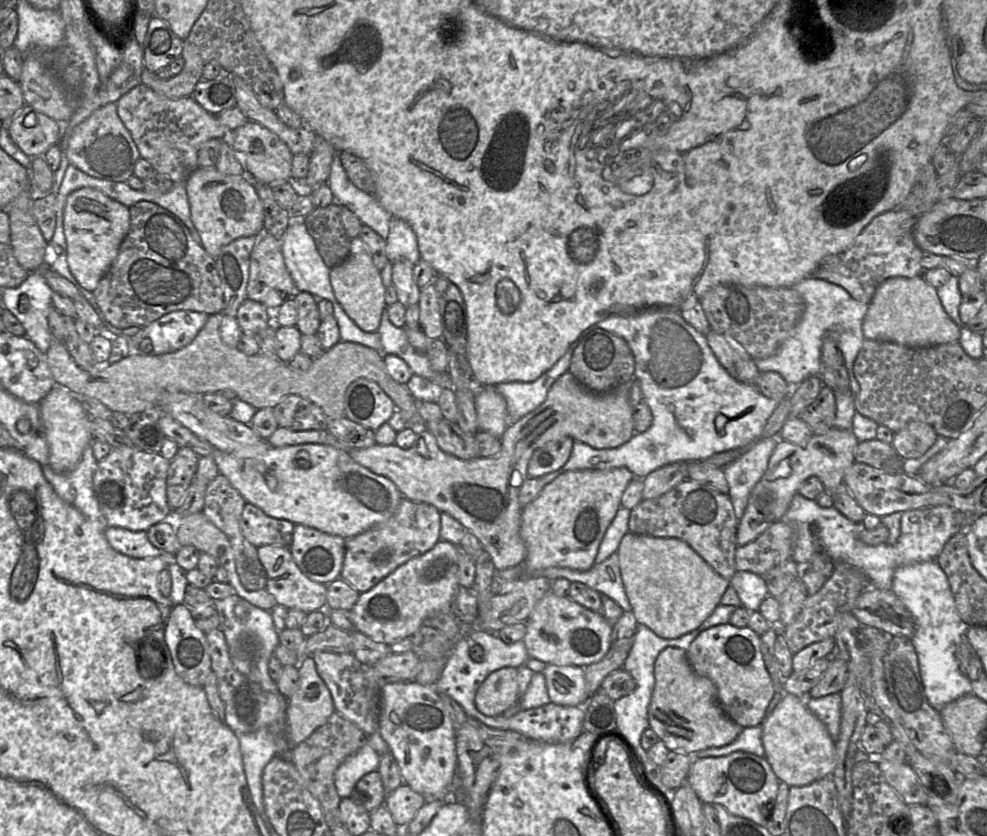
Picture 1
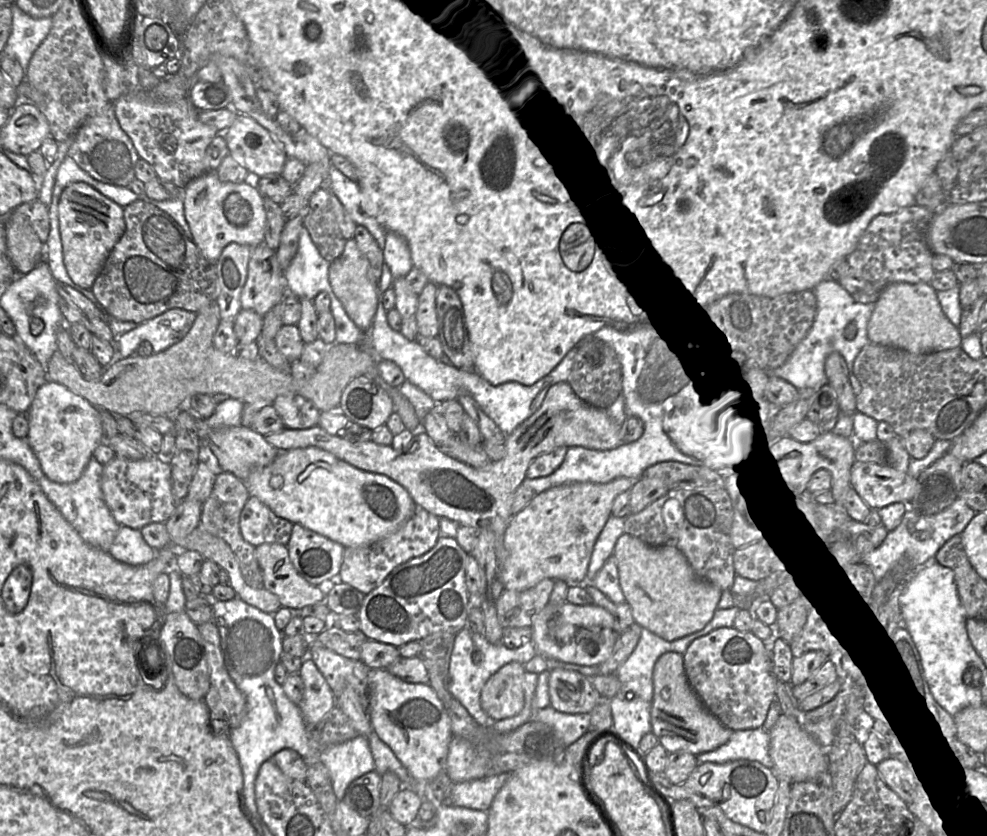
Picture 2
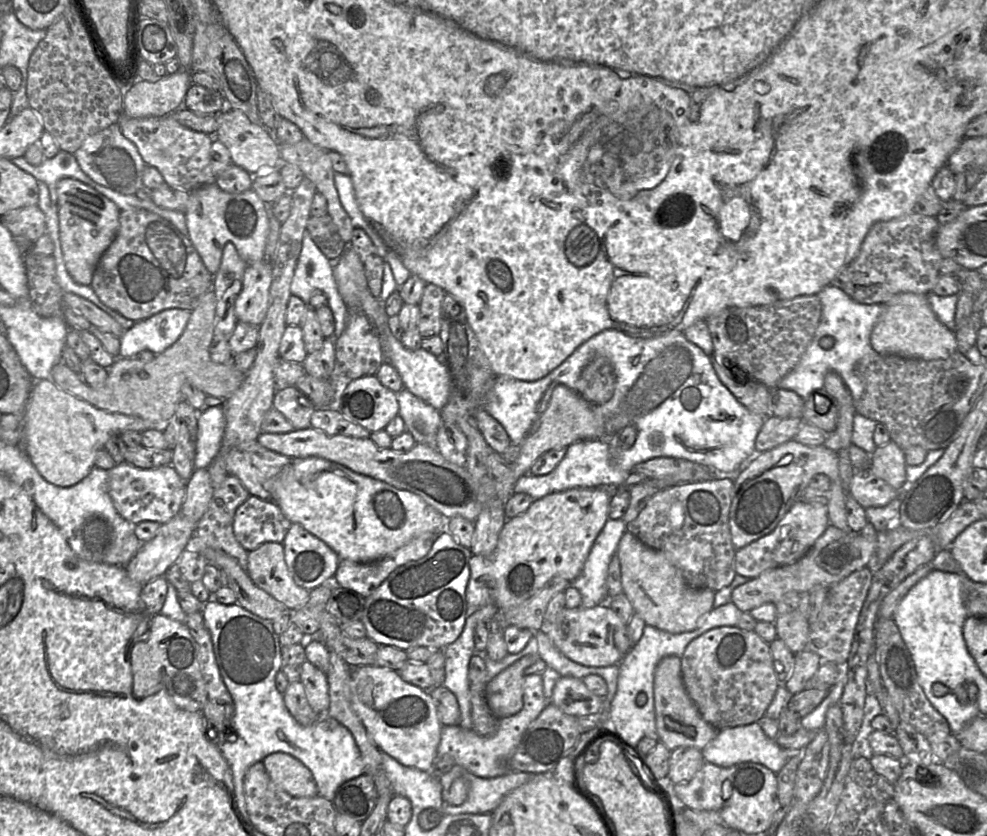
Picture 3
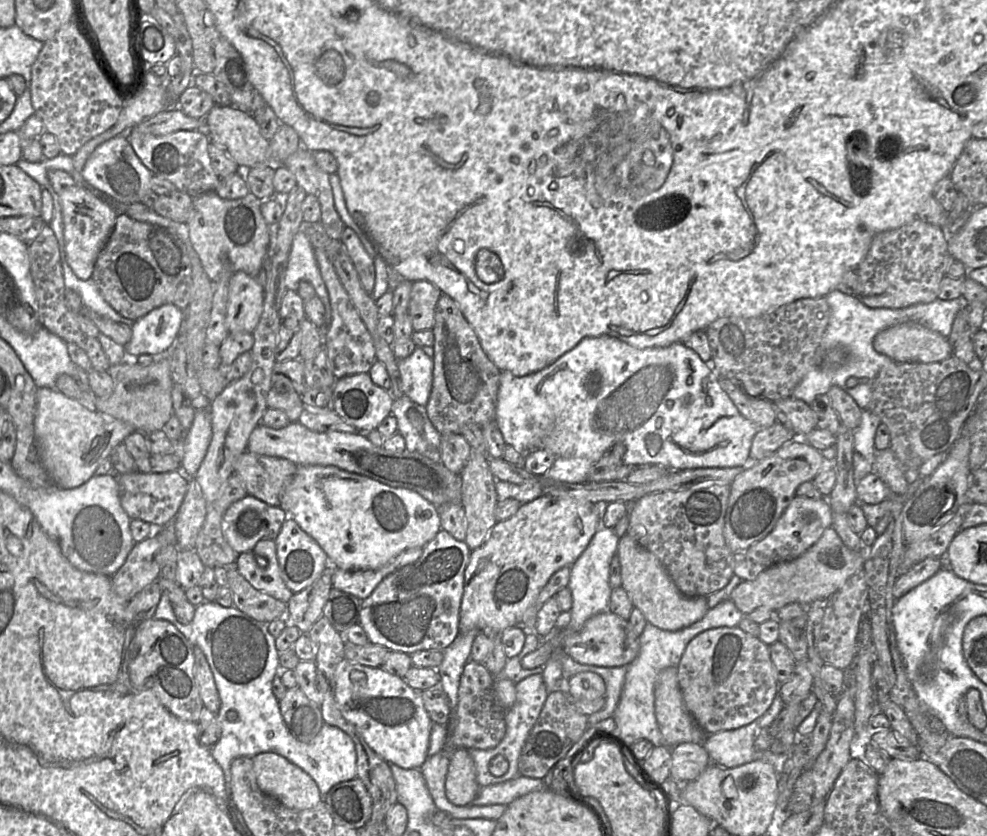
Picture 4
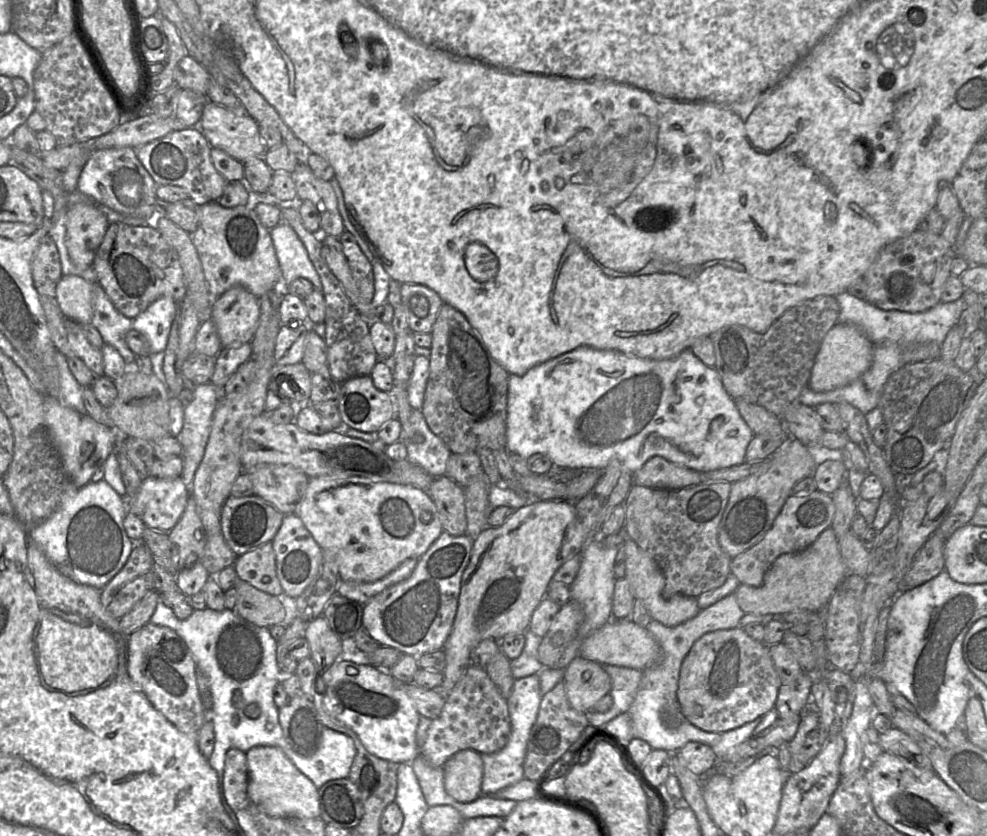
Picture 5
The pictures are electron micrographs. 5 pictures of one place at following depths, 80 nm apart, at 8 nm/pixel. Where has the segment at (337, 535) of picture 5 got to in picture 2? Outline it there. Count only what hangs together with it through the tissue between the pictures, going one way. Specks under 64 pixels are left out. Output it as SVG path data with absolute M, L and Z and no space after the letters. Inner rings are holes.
M317 447L279 452L269 465L252 470L243 483L250 496L258 498L277 516L325 536L343 547L367 546L381 540L397 530L417 507L407 490L389 477L358 469Z

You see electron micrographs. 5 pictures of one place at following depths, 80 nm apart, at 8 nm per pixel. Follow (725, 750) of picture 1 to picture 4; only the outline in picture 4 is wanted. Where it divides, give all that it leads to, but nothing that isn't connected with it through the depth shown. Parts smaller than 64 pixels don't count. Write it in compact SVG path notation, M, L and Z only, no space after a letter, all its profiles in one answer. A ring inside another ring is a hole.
M760 718L748 725L733 730L723 730L705 736L702 743L712 763L721 767L734 768L755 760L762 760L773 766L779 775L789 754L775 754L768 750L758 751L754 747Z

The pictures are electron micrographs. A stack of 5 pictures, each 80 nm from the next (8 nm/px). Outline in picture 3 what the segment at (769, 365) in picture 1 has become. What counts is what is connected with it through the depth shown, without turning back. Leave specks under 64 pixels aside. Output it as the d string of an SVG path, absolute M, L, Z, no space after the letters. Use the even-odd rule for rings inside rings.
M833 285L824 287L818 294L822 306L822 314L815 334L808 344L796 366L778 383L778 387L790 390L806 399L812 392L824 388L825 376L828 372L836 372L846 384L854 401L862 398L865 385L855 374L854 366L866 355L878 355L870 345L872 330L884 312L883 304L861 304L854 301L843 290ZM831 336L835 343L828 350L820 346L823 337Z

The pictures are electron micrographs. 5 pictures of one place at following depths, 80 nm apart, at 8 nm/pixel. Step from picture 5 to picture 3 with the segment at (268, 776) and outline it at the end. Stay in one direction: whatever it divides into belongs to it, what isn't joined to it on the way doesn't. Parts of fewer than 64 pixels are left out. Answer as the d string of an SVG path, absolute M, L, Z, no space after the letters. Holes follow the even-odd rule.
M275 752L261 761L271 781L289 795L302 798L318 795L311 771L295 757Z

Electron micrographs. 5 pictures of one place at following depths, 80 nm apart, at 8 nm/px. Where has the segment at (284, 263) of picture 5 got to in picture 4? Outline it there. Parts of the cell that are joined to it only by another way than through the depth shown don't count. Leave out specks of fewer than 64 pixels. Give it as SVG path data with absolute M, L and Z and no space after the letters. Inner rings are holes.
M300 225L300 230L295 234L291 250L288 257L285 271L285 286L287 290L297 291L299 282L305 280L310 282L316 295L321 299L325 306L325 325L329 329L332 321L332 310L329 294L322 279L313 246L311 245L306 233Z

